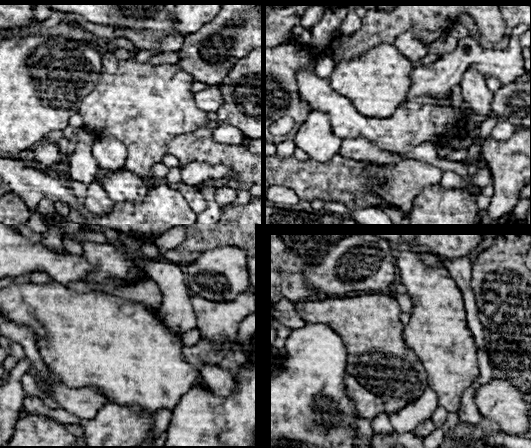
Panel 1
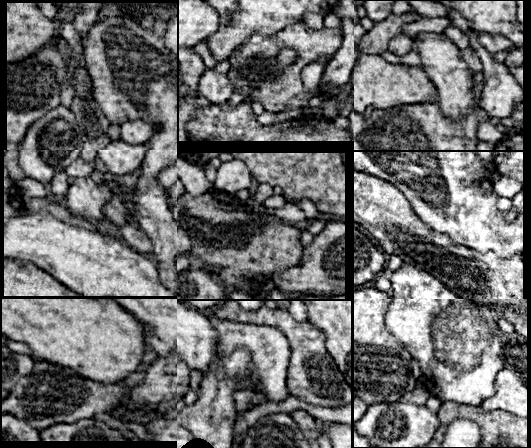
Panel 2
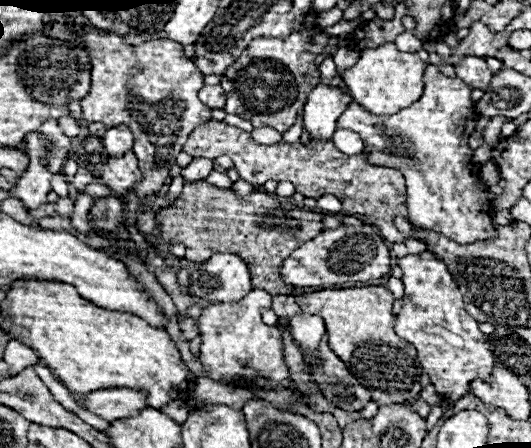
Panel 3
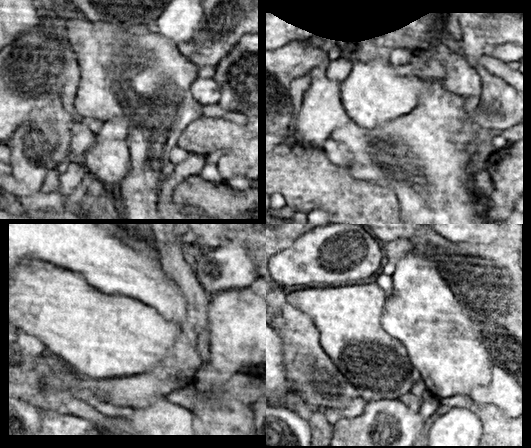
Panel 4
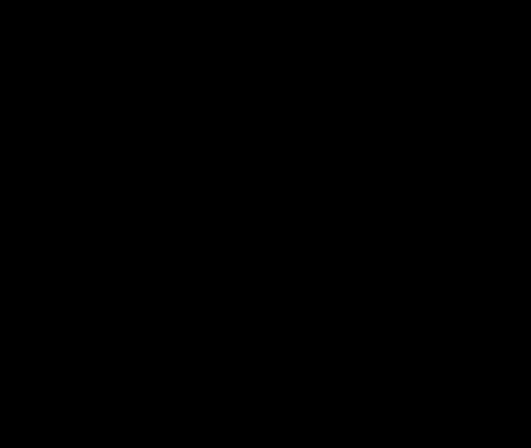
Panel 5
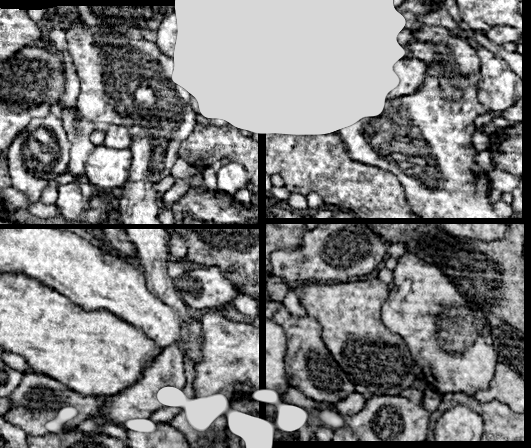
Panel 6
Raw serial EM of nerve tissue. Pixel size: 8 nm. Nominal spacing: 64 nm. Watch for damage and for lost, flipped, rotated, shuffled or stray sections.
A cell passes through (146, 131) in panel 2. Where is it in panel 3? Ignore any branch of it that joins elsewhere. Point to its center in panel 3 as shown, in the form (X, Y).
(118, 141)

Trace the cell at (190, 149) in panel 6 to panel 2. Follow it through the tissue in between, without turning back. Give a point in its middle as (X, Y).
(307, 166)

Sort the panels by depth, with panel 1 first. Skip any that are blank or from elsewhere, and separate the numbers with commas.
1, 3, 4, 6, 2

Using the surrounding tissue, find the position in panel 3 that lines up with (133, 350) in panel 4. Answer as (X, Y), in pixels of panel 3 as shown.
(125, 363)

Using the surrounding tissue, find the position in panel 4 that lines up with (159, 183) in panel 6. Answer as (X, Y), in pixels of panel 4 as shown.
(159, 172)

